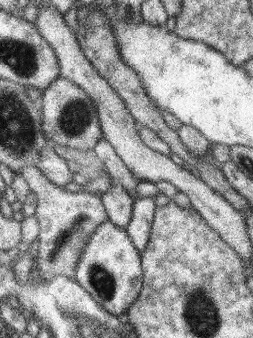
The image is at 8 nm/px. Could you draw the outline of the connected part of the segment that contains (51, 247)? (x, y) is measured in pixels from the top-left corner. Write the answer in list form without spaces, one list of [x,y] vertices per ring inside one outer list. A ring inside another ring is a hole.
[[[36,166],[23,167],[20,175],[27,181],[29,189],[36,194],[37,199],[34,216],[39,223],[39,236],[35,269],[39,270],[41,279],[46,281],[55,275],[75,279],[75,269],[87,241],[101,223],[109,220],[102,200],[96,194],[72,192],[50,183]]]

